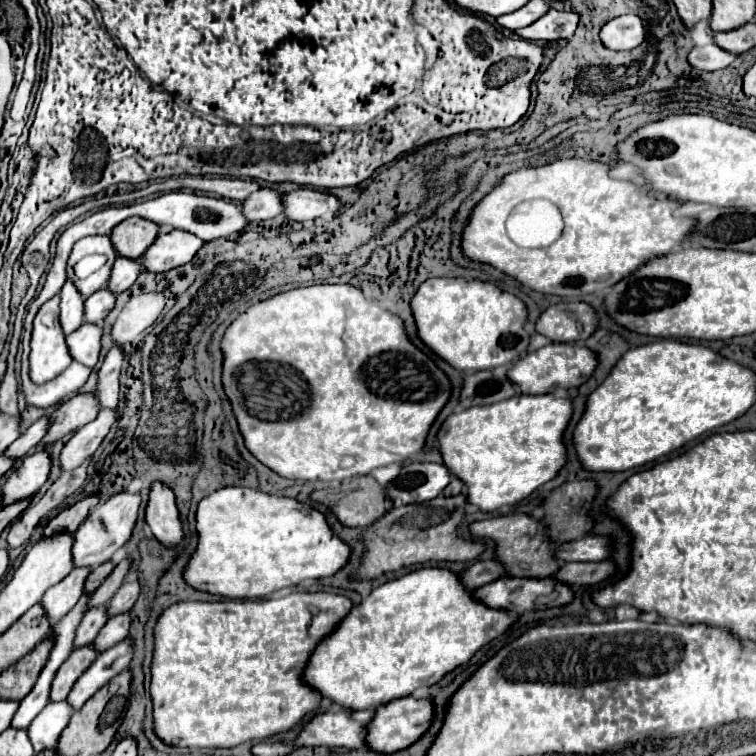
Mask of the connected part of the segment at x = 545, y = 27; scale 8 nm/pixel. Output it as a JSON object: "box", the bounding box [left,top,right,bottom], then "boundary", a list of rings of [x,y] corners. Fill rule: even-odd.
{"box":[514,9,578,41],"boundary":[[[548,9],[532,25],[516,29],[514,33],[528,41],[558,41],[558,39],[570,39],[576,31],[576,25],[578,25],[576,13]]]}

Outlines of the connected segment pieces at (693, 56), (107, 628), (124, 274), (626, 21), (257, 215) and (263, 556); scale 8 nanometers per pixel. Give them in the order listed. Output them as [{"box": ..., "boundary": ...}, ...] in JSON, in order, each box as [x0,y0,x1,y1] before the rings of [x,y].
[{"box":[688,41,736,71],"boundary":[[[712,41],[706,45],[696,45],[690,53],[688,53],[688,63],[700,71],[718,71],[728,67],[732,61],[736,59],[736,55],[720,49],[718,45],[714,45]]]},{"box":[92,613,130,655],"boundary":[[[128,613],[116,615],[116,617],[108,619],[108,623],[102,627],[102,631],[98,633],[98,637],[92,643],[94,651],[100,655],[102,651],[118,645],[128,635],[128,629],[130,629],[130,617],[128,617]]]},{"box":[106,257,142,295],"boundary":[[[118,257],[114,261],[114,271],[110,271],[110,285],[106,285],[106,289],[114,291],[114,295],[126,291],[128,287],[132,287],[132,283],[136,281],[140,271],[142,271],[140,259],[122,259],[122,257]]]},{"box":[600,15,646,51],"boundary":[[[620,15],[602,27],[600,39],[608,49],[630,51],[644,43],[646,27],[638,15]]]},{"box":[240,189,282,221],"boundary":[[[258,189],[254,195],[248,195],[240,207],[250,221],[264,221],[282,213],[280,193],[274,189]]]},{"box":[184,487,350,599],"boundary":[[[224,487],[204,497],[196,507],[196,531],[198,545],[184,567],[184,581],[198,591],[230,599],[266,597],[304,579],[334,575],[350,555],[320,511],[258,489]]]}]

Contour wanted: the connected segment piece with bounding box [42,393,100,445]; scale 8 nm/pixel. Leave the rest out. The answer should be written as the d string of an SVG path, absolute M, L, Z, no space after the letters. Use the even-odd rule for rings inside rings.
M90 393L74 395L50 415L50 427L42 437L42 445L52 445L62 437L66 437L68 433L78 431L86 423L94 421L98 411L100 407L98 407L96 395L90 395Z

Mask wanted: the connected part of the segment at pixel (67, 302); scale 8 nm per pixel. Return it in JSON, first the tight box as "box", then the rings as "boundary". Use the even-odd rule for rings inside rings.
{"box":[60,281,84,335],"boundary":[[[66,281],[60,291],[60,323],[64,329],[64,335],[70,335],[82,325],[84,315],[84,299],[72,285],[72,281]]]}

